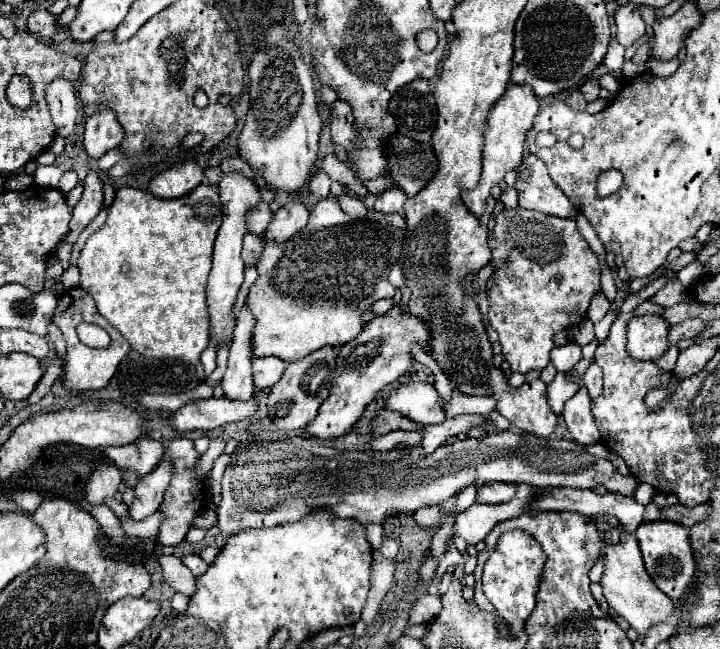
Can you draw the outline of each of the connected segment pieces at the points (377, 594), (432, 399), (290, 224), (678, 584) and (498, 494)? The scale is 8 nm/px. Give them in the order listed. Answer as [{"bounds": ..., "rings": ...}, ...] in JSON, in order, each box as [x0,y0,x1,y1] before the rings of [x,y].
[{"bounds":[361,553,395,623],"rings":[[[373,553],[373,565],[371,565],[371,589],[369,589],[369,597],[367,603],[363,607],[361,613],[361,621],[363,623],[371,623],[379,611],[379,605],[385,597],[385,593],[391,589],[393,585],[393,573],[395,573],[395,561],[385,559],[379,553]]]},{"bounds":[385,383,445,425],"rings":[[[407,383],[397,387],[385,401],[385,409],[399,411],[419,425],[445,421],[443,399],[431,383]]]},{"bounds":[265,197,309,241],"rings":[[[295,197],[293,201],[285,203],[275,215],[271,225],[267,227],[265,237],[273,239],[273,241],[287,241],[291,235],[295,235],[299,229],[303,229],[307,225],[309,219],[309,211],[305,207],[305,203]]]},{"bounds":[635,521,695,603],"rings":[[[651,521],[651,523],[641,523],[639,529],[635,531],[635,537],[639,541],[639,549],[643,553],[643,563],[649,577],[667,597],[679,603],[685,597],[695,577],[695,555],[687,529],[673,521]]]},{"bounds":[477,483,517,503],"rings":[[[483,483],[481,489],[479,489],[479,497],[477,501],[479,503],[507,503],[513,499],[517,491],[517,485],[513,483]]]}]

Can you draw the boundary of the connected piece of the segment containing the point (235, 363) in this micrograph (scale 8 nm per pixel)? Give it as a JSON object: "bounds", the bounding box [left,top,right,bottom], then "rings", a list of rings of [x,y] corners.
{"bounds":[221,307,255,401],"rings":[[[247,307],[241,309],[235,329],[233,341],[229,349],[229,363],[227,371],[221,379],[221,387],[225,397],[231,401],[249,401],[253,397],[255,385],[251,377],[251,333],[253,333],[255,319],[247,313]]]}

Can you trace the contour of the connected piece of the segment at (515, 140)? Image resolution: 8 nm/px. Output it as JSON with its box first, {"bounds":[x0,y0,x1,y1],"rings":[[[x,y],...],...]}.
{"bounds":[461,83,539,217],"rings":[[[509,83],[505,95],[493,105],[493,113],[487,117],[487,129],[485,129],[481,181],[475,189],[461,193],[463,203],[475,217],[481,217],[487,211],[487,199],[491,197],[491,187],[503,185],[503,177],[521,165],[525,153],[525,139],[529,129],[533,127],[533,119],[537,111],[539,111],[539,101],[533,95],[531,87],[515,85],[515,83]]]}

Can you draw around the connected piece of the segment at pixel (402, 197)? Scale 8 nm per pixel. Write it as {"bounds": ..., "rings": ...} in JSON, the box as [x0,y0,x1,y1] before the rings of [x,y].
{"bounds":[373,185,407,213],"rings":[[[393,185],[393,187],[389,187],[377,195],[373,207],[381,213],[403,213],[405,201],[407,201],[407,195],[397,185]]]}

